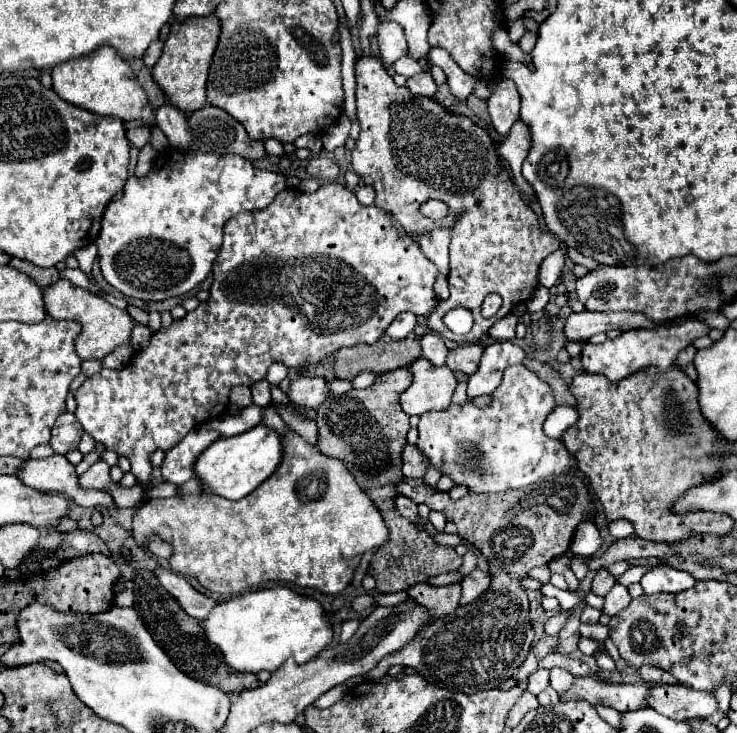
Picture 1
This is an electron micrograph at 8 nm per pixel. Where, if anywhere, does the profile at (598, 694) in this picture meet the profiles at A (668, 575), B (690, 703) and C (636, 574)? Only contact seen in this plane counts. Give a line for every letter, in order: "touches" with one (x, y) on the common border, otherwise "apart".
A: apart
B: touches (647, 695)
C: apart

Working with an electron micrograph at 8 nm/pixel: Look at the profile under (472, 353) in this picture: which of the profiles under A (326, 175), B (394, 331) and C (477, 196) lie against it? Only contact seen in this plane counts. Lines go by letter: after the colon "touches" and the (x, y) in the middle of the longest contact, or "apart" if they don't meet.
A: apart
B: apart
C: touches (467, 343)

